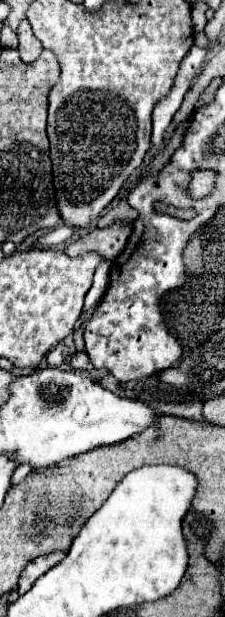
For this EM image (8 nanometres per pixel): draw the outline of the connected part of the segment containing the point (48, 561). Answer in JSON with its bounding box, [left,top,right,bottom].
[19,551,67,595]

